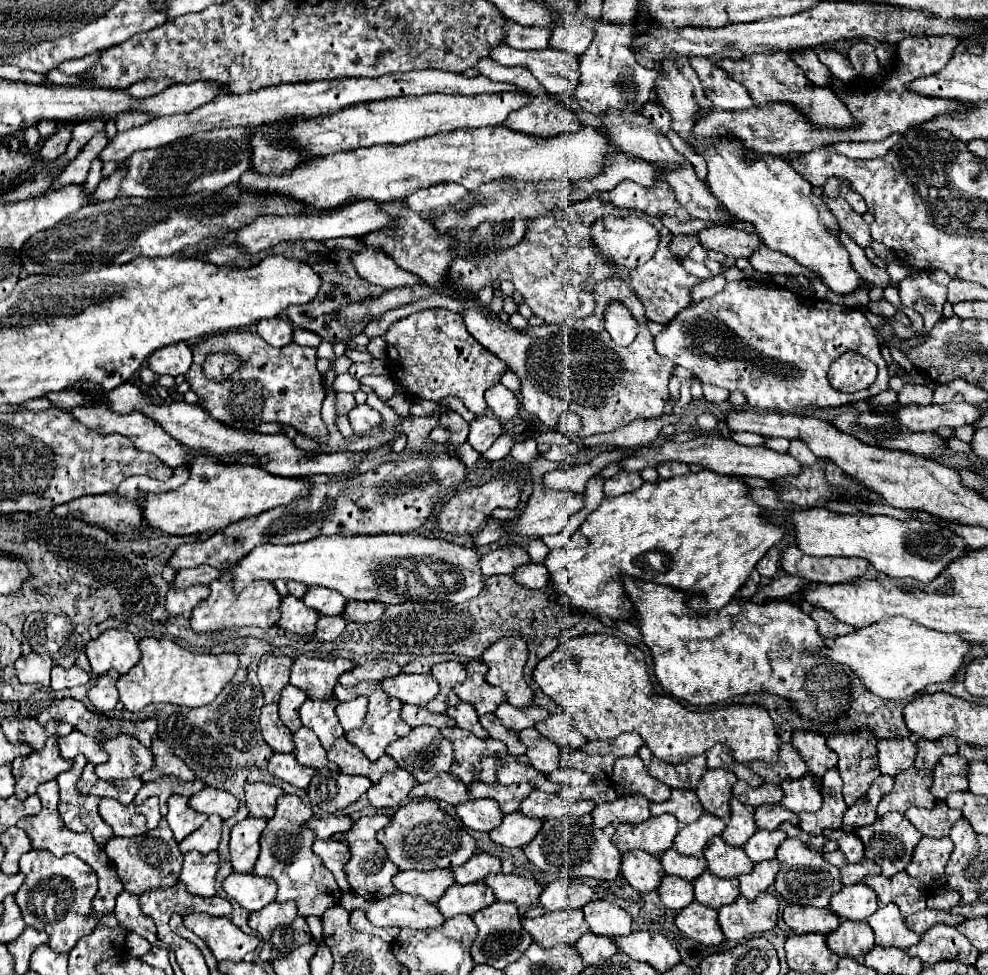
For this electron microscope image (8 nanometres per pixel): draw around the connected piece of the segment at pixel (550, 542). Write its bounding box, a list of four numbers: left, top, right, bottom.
[542,525,572,549]

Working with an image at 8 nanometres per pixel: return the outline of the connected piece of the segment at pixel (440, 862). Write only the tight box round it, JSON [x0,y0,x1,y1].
[378,799,476,871]

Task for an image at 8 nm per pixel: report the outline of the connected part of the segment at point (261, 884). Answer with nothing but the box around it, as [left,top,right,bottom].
[222,873,276,913]

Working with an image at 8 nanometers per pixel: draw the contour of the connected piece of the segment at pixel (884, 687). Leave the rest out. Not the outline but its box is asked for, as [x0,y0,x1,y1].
[822,617,972,699]

